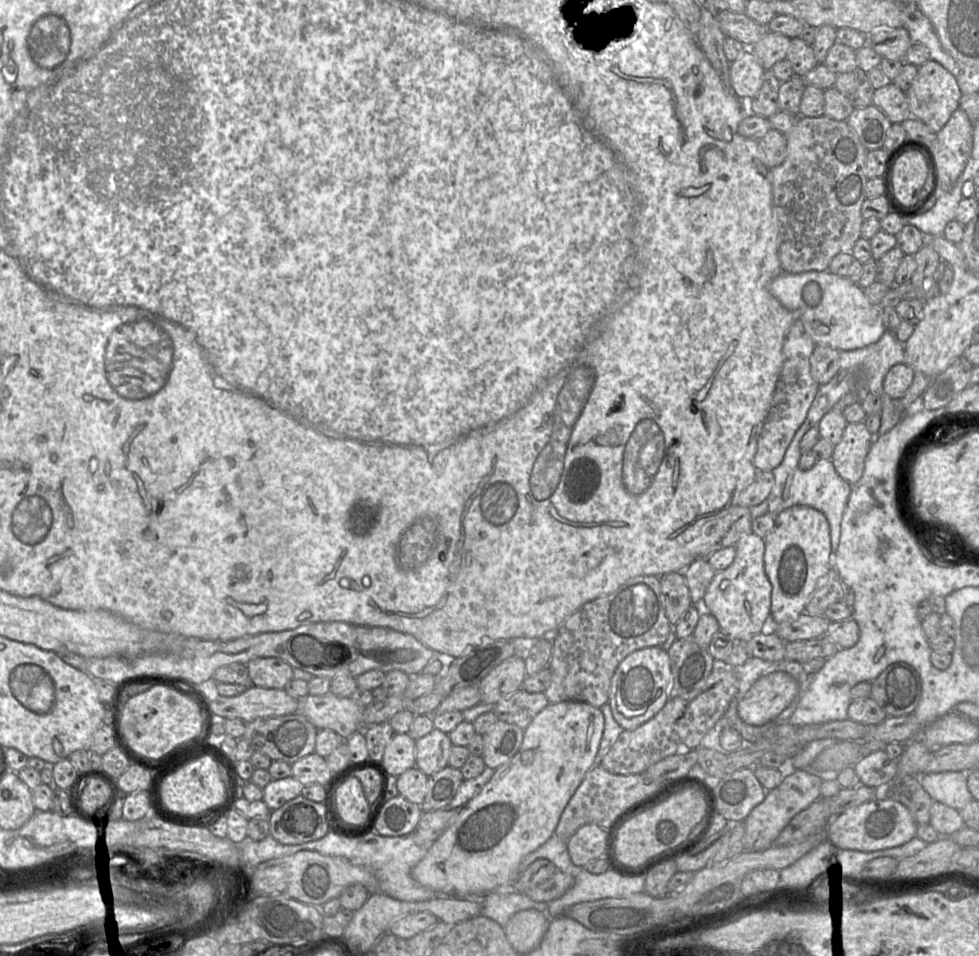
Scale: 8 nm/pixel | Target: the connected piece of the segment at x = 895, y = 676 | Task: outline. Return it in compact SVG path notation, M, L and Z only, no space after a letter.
M897 662L887 667L872 683L871 698L887 716L911 715L921 698L921 679L914 667Z

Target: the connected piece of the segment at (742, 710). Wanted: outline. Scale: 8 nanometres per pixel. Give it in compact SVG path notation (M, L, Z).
M777 671L758 679L738 702L739 717L752 726L774 721L793 701L797 681L788 673Z

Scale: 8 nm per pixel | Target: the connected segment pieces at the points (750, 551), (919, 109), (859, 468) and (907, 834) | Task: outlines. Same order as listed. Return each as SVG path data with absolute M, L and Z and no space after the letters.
M750 532L742 536L735 546L734 561L725 570L716 572L703 601L695 603L695 606L700 614L707 611L713 615L720 630L736 643L746 643L767 626L774 624L770 617L772 586L764 568L764 539Z
M929 59L918 68L910 88L906 92L911 116L922 121L930 130L938 133L959 108L962 93L955 77L938 62Z
M864 422L848 423L841 441L834 447L831 458L834 468L850 485L861 479L874 439Z
M876 797L833 817L827 826L827 840L840 849L872 852L907 843L917 836L917 825L903 804L887 797Z

